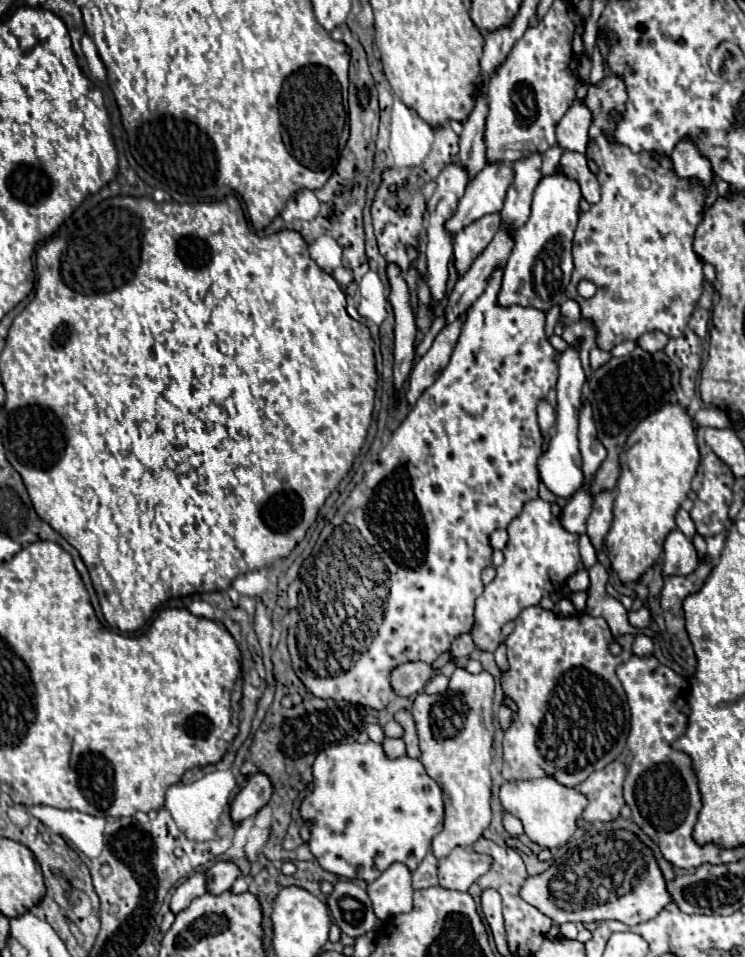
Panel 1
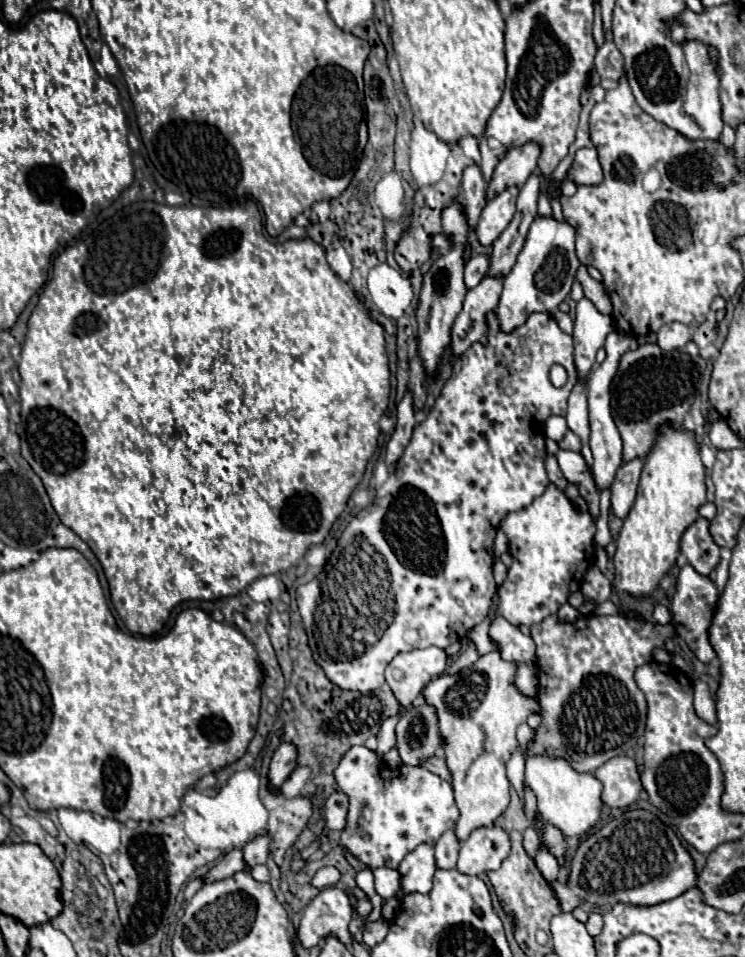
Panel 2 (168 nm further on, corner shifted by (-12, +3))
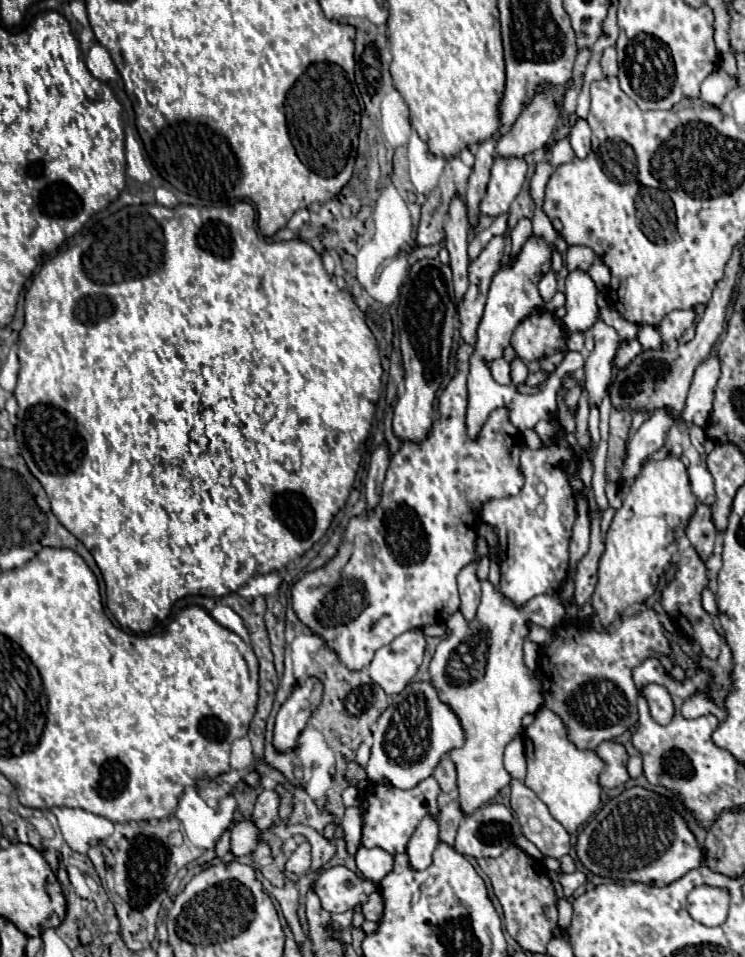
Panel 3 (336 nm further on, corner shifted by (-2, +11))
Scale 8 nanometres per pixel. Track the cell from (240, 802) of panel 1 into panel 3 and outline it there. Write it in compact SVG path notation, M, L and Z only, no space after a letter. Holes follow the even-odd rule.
M307 678L307 682L301 688L295 688L291 692L291 696L281 706L275 720L273 746L277 752L287 752L295 748L297 736L307 726L311 710L319 704L321 692L323 692L323 686L315 678Z

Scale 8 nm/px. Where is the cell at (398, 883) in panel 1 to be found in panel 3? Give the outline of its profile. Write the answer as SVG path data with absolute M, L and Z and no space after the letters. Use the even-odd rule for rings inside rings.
M425 816L419 822L419 828L413 832L407 844L407 856L409 856L411 870L425 870L431 864L431 854L439 844L437 832L439 832L439 826L435 818Z

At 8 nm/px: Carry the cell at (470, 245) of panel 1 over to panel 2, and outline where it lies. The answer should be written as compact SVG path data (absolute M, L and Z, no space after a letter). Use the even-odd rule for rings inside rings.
M509 186L491 200L487 200L487 206L483 208L481 220L477 224L477 238L483 246L491 246L495 238L507 228L515 214L515 200L517 200L519 188Z

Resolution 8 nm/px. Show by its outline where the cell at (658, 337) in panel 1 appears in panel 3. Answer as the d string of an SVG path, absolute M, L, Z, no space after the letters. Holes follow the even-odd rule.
M675 310L669 312L659 324L657 330L663 338L663 342L671 342L671 340L679 340L681 334L695 322L695 312L693 310Z

